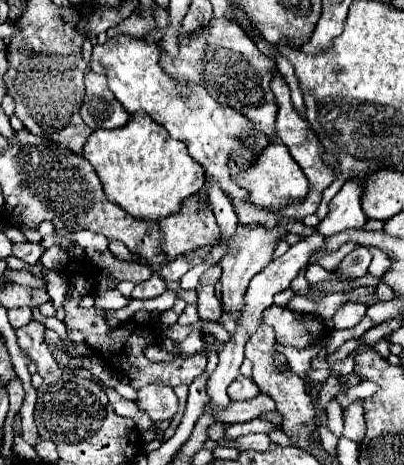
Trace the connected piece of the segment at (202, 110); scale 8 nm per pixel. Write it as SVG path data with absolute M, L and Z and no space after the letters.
M120 34L118 38L108 38L104 44L96 44L92 50L92 60L100 62L106 68L108 86L128 114L134 114L142 108L150 118L162 124L172 138L182 140L188 146L190 156L204 166L206 178L214 178L220 188L230 196L230 202L234 204L240 222L256 222L266 228L274 228L276 224L280 224L280 218L276 218L272 212L246 202L246 192L238 190L238 186L230 178L228 160L234 160L240 168L246 168L256 160L260 150L270 144L270 140L260 134L248 118L228 106L220 106L212 96L206 94L206 90L200 92L188 88L176 82L170 74L166 74L158 64L160 48L156 42L146 42Z

